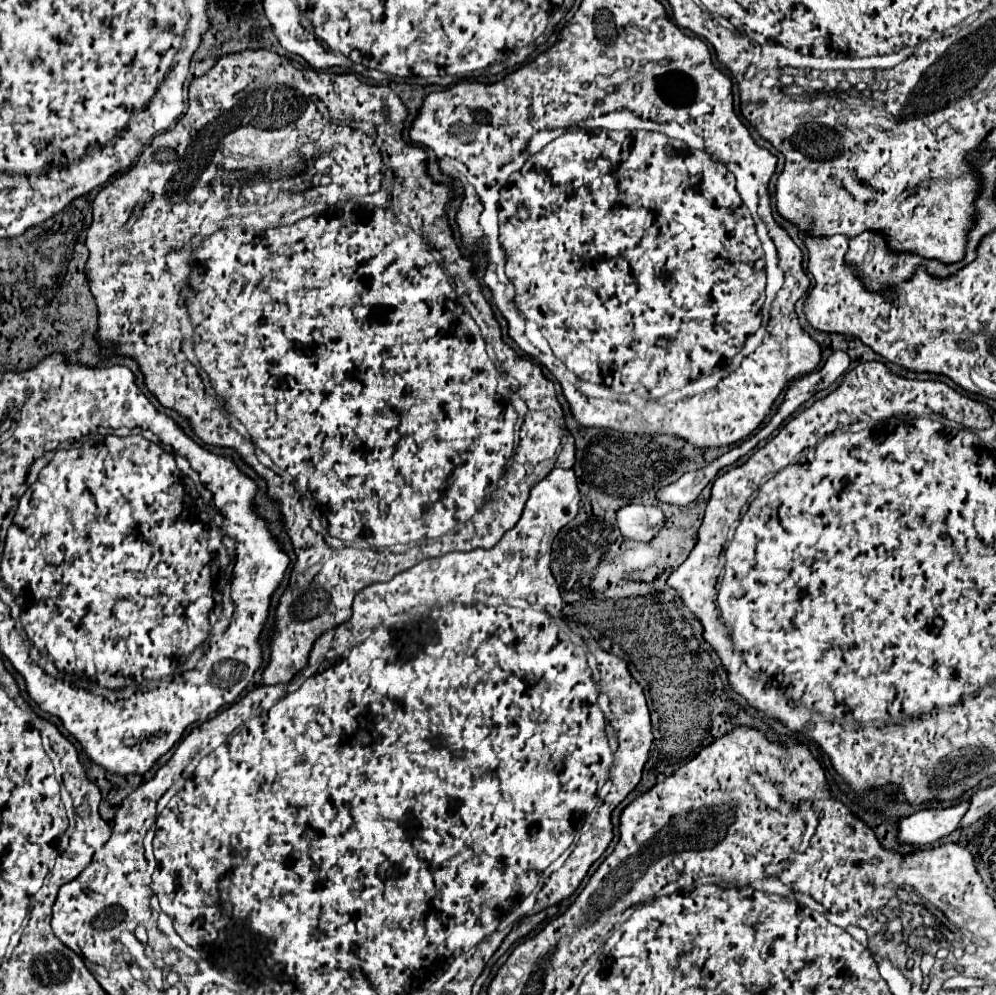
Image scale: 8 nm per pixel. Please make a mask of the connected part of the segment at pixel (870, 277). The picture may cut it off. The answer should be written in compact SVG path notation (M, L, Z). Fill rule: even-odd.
M864 232L858 238L850 240L850 248L844 256L844 262L854 266L856 276L864 282L868 290L884 290L912 278L916 274L918 264L922 264L924 258L916 258L912 254L888 254L888 246L884 246L884 238L880 238L880 234Z

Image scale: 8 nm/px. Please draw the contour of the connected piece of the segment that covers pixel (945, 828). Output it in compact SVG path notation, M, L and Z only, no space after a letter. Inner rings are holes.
M962 800L948 808L924 808L900 822L900 842L912 846L928 846L942 836L954 832L966 814L970 800Z

